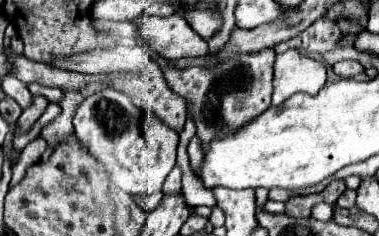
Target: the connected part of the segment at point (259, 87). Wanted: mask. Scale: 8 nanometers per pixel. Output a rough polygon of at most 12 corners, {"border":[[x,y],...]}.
{"border":[[272,48],[214,70],[158,66],[192,104],[196,134],[242,128],[270,106]]}

